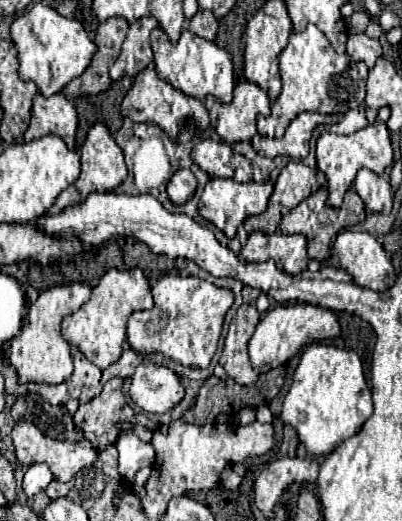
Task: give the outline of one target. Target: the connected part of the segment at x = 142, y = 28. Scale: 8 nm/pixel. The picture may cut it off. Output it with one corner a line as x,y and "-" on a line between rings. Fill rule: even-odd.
153,16
139,18
129,26
123,50
109,70
111,80
119,80
123,76
137,76
153,62
153,52
149,46
149,34
153,28
157,28
157,20

